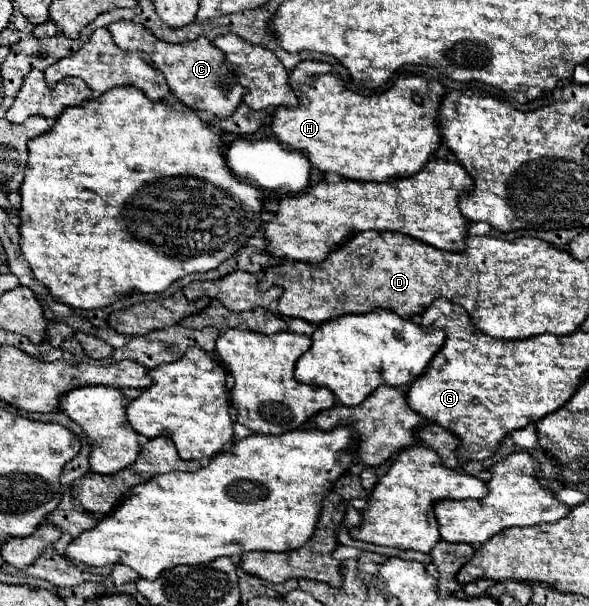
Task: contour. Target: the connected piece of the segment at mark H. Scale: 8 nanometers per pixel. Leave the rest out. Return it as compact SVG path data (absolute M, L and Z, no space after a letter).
M307 60L297 64L291 74L299 74L299 106L297 110L275 110L271 118L271 130L279 142L307 154L311 164L321 172L335 172L347 180L391 182L417 174L427 164L429 156L439 148L441 138L437 132L435 116L445 88L437 80L405 73L393 82L389 90L373 96L363 96L347 90L333 66L327 62Z

